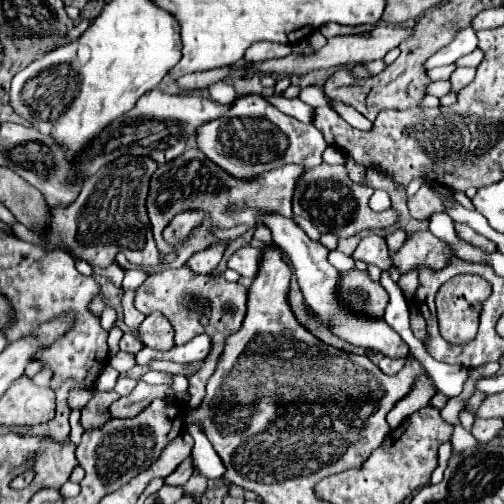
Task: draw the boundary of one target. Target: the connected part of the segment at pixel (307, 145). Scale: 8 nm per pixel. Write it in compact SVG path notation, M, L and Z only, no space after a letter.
M242 97L234 103L228 115L200 125L196 129L196 145L208 159L212 159L212 163L216 163L220 169L224 169L228 175L240 181L252 181L258 175L282 167L286 163L301 165L305 169L316 167L322 163L322 151L328 147L324 143L324 137L316 127L312 127L312 123L300 123L298 119L284 115L282 111L278 111L274 105L270 105L260 97Z

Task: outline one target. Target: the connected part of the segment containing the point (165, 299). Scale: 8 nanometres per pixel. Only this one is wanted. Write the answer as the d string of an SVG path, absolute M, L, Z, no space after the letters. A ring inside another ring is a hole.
M184 263L180 269L166 269L162 273L148 275L146 283L136 289L136 309L144 315L150 315L154 311L160 311L174 329L174 343L184 345L192 337L206 333L212 337L212 353L204 361L202 369L192 375L190 381L190 397L186 407L190 411L198 409L202 405L202 399L206 395L206 383L216 371L218 357L222 355L222 343L240 329L240 323L244 319L244 299L246 299L246 287L240 283L228 283L222 275L194 275L188 265Z

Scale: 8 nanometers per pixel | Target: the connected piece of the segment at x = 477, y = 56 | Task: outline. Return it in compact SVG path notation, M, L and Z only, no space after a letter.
M476 49L476 51L468 53L466 57L460 57L460 59L456 61L456 67L478 67L482 57L484 57L484 55L482 55L482 51L480 51L480 49Z

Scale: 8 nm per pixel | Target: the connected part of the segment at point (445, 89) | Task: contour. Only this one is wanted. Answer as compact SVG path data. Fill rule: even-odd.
M440 80L436 82L431 82L428 85L426 92L427 95L434 95L440 98L449 93L450 89L451 89L450 81Z

